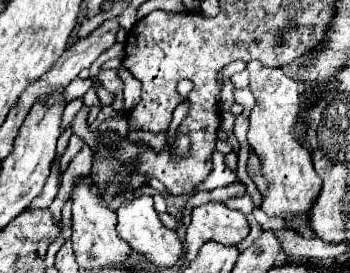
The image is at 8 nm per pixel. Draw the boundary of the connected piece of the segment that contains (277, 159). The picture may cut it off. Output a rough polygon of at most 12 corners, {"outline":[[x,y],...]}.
{"outline":[[248,62],[262,210],[306,216],[322,182],[294,134],[300,84]]}

